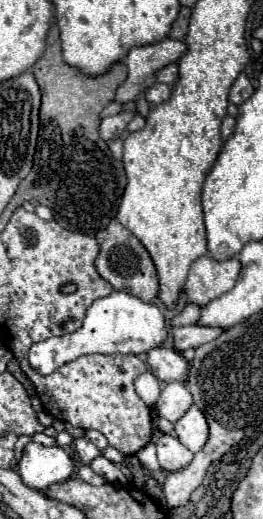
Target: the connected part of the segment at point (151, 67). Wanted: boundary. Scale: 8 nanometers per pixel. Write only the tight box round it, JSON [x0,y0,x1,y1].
[114,38,188,104]

